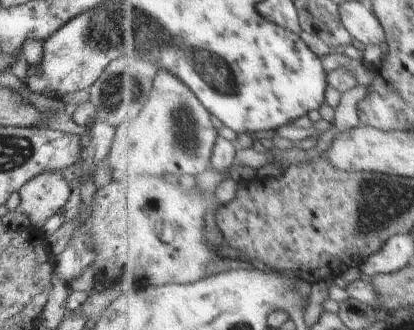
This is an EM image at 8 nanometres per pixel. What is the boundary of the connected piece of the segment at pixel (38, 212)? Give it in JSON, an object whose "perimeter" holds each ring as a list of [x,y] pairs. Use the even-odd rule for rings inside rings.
{"perimeter":[[[46,172],[27,181],[19,189],[18,210],[30,218],[31,227],[40,229],[68,201],[71,189],[69,174]]]}

